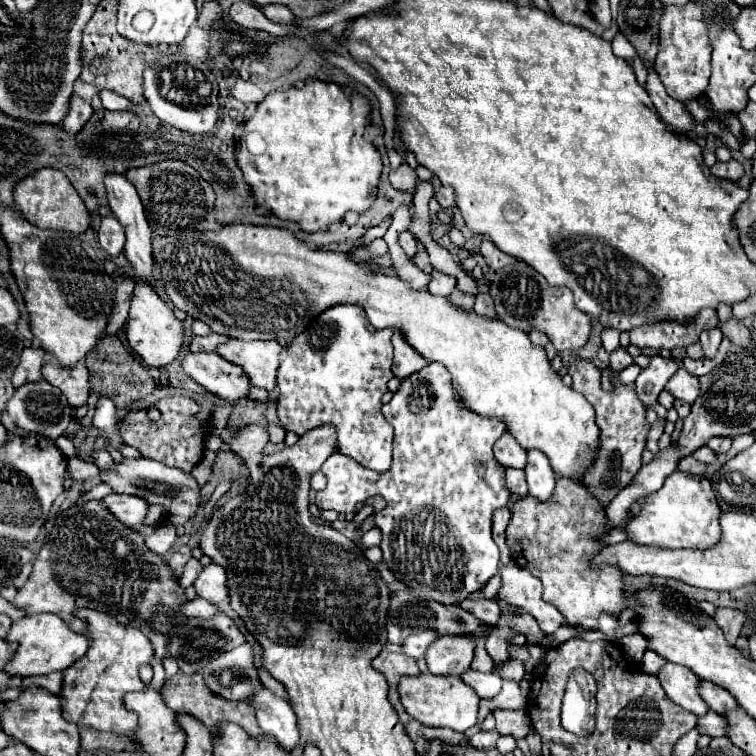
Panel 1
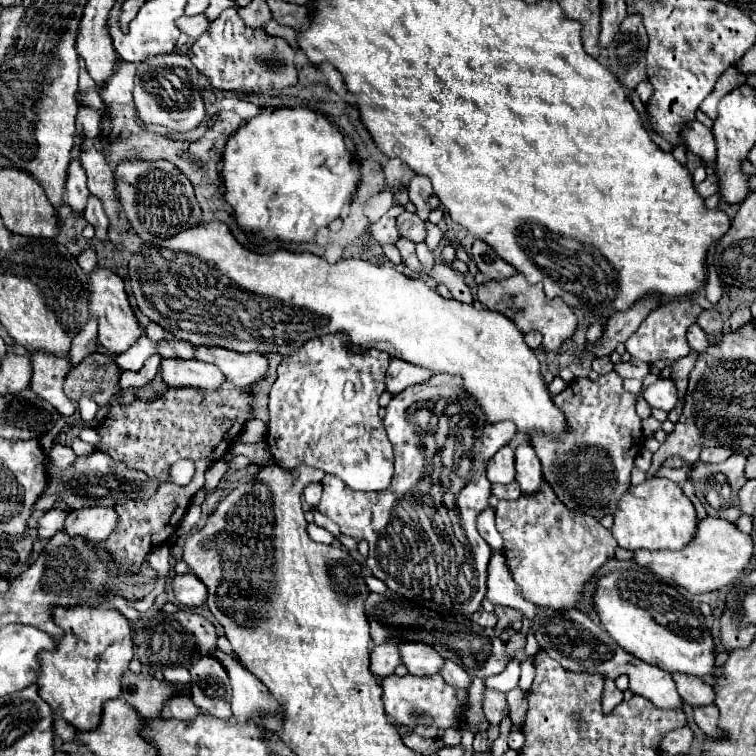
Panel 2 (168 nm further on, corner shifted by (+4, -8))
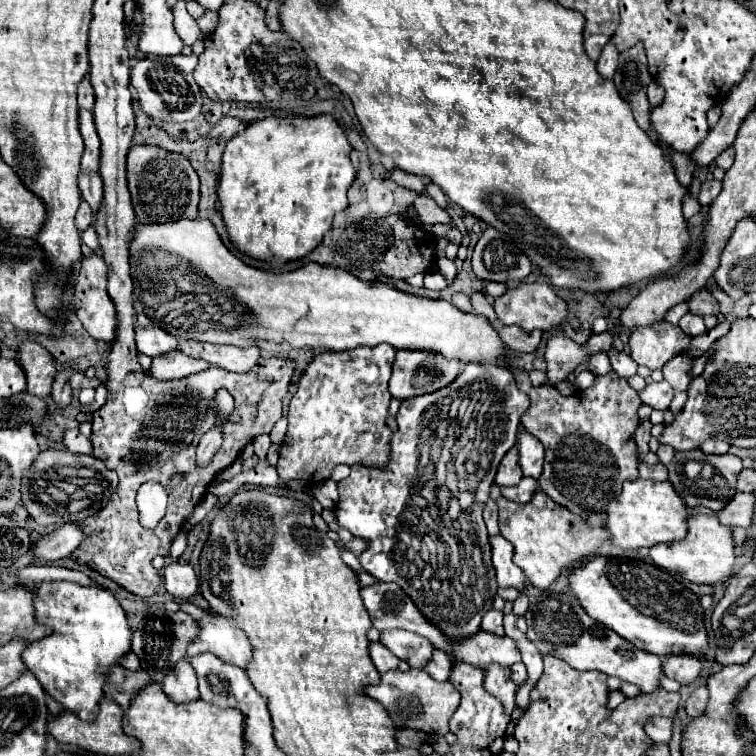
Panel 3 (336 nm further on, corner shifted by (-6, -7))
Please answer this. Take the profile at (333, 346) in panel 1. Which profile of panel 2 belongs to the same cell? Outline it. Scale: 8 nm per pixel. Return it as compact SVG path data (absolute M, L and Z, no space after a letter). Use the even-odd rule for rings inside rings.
M319 336L309 340L299 352L285 356L277 368L277 380L269 394L267 444L275 464L285 472L301 464L341 476L353 490L385 490L393 478L393 452L383 422L379 420L379 396L385 390L385 370L391 356L381 350L353 350L341 344L341 336Z

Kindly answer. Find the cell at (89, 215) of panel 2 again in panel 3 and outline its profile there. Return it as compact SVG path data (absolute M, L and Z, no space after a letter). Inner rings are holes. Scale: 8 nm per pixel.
M79 173L79 189L83 199L91 205L93 211L99 211L99 205L103 203L103 183L101 177L95 173Z

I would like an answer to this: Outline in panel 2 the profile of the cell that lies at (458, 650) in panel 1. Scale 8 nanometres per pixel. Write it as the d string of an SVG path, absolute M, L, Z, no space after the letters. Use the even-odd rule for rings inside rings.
M413 640L401 642L399 654L401 654L401 662L407 666L409 674L415 674L415 676L437 674L445 664L445 658L441 658L441 654L435 652L435 648L425 646L421 642L413 642Z

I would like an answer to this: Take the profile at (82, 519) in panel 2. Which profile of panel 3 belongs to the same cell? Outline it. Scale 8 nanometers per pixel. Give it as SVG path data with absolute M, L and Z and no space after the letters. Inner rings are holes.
M65 523L53 533L47 533L35 541L35 557L43 561L57 561L71 555L87 539L81 523Z

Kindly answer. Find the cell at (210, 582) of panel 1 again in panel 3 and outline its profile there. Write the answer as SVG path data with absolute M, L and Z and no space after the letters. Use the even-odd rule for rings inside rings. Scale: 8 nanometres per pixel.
M179 563L167 565L163 569L163 577L165 577L165 589L177 599L189 601L191 597L199 593L199 577L195 575L189 563L187 565L179 565Z

